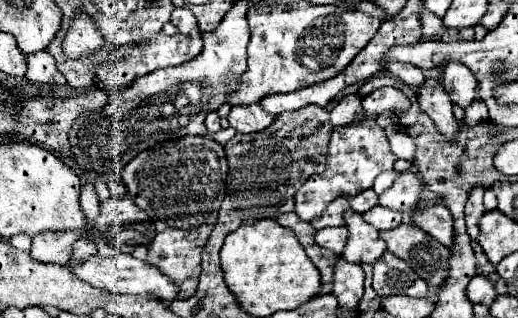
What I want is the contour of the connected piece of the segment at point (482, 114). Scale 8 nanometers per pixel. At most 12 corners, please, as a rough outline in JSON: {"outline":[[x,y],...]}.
{"outline":[[474,101],[464,109],[468,127],[488,119],[488,109],[482,101]]}

